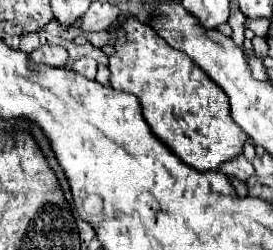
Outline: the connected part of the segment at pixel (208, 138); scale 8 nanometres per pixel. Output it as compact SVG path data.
M137 19L123 21L115 49L109 57L111 87L139 97L151 131L165 141L177 157L199 171L209 171L219 169L221 163L243 153L247 137L229 113L229 97L225 97L223 89L211 81L197 63L167 45L151 25L139 23Z

